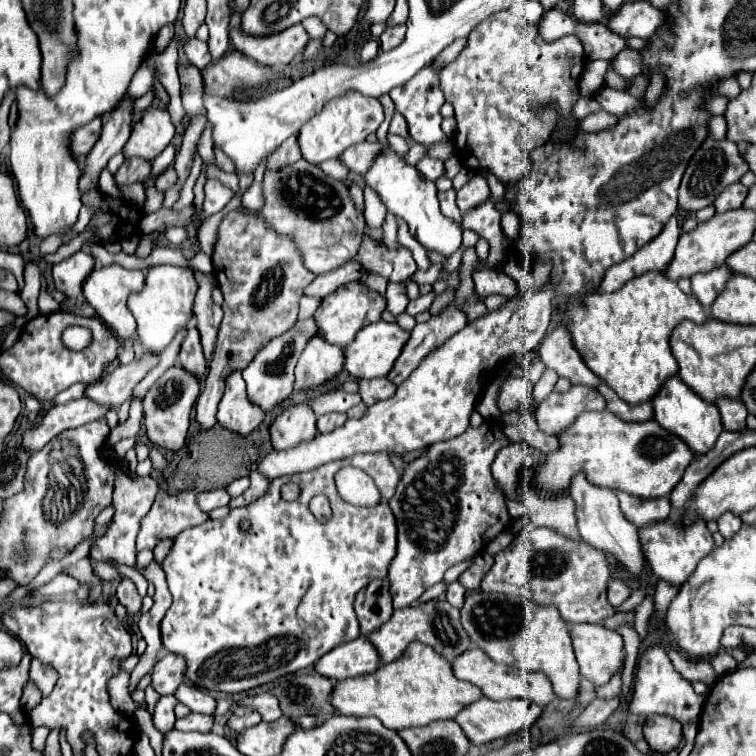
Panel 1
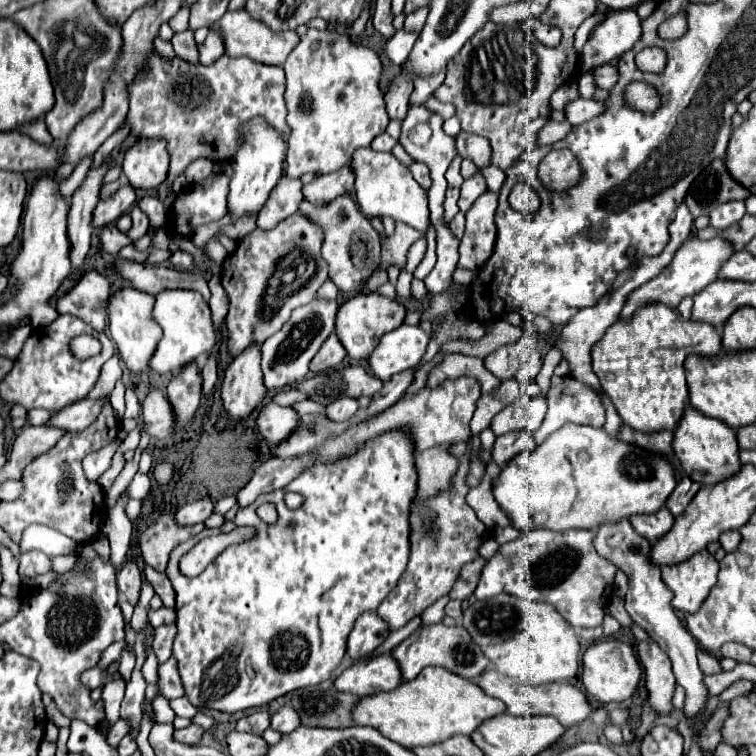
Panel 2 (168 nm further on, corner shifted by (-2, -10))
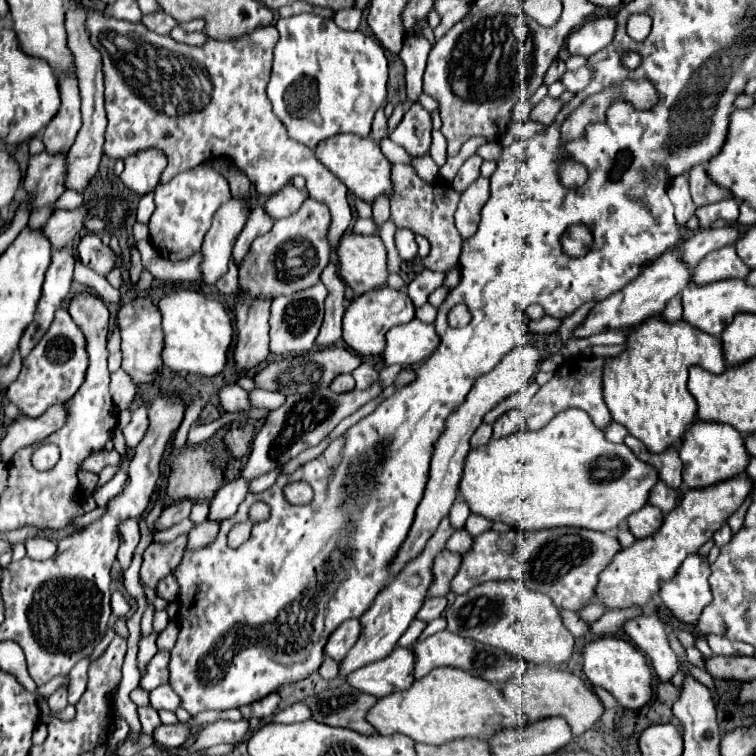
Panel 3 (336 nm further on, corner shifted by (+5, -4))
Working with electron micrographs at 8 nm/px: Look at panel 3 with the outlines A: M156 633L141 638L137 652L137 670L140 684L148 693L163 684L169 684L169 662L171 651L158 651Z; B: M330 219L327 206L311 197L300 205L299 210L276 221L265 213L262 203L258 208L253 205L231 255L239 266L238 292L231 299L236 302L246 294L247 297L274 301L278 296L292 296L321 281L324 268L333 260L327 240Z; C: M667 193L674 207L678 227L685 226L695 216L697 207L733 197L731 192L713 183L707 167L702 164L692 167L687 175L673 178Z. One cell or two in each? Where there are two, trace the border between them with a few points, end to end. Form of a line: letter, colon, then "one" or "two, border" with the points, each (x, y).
A: two, border (159, 651), (148, 661), (142, 677)
B: two, border (274, 221), (265, 233), (259, 235), (249, 245), (239, 265)
C: two, border (687, 175), (689, 194), (696, 207)

